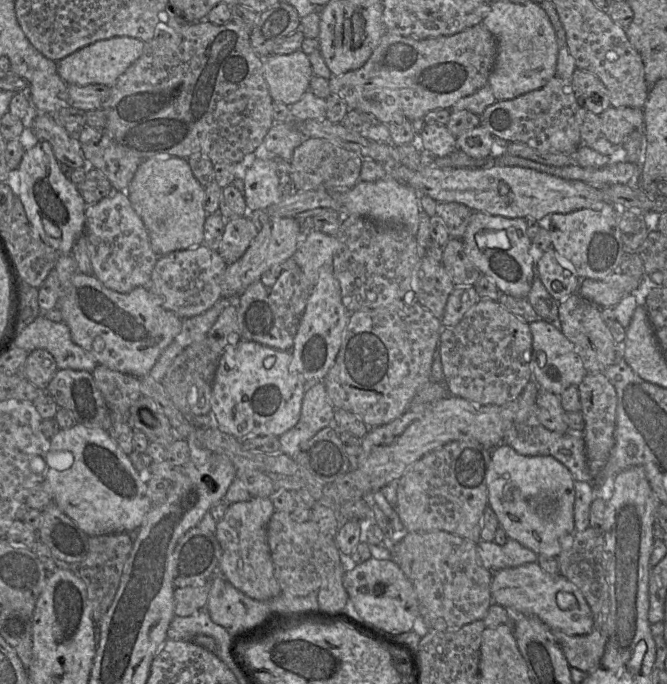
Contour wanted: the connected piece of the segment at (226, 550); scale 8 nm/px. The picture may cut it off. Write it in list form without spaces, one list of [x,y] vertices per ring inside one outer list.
[[[252,497],[248,501],[232,503],[222,520],[217,522],[214,533],[222,549],[218,573],[239,591],[260,601],[282,593],[267,541],[267,526],[275,511],[269,498]]]

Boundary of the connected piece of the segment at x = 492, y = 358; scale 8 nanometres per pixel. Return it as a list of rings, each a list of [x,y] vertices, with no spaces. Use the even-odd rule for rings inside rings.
[[[480,300],[457,325],[443,328],[439,349],[448,392],[472,402],[482,405],[506,405],[516,400],[533,379],[530,367],[532,357],[530,325],[508,311],[498,300]]]

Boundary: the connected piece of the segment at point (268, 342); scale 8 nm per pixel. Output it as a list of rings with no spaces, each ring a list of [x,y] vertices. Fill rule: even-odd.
[[[293,258],[268,270],[236,300],[237,321],[242,340],[291,351],[313,285]]]

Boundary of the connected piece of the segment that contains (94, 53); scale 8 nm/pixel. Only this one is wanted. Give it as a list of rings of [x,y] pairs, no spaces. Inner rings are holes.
[[[116,36],[97,41],[55,62],[56,71],[60,78],[68,85],[112,86],[118,78],[141,57],[143,52],[144,44],[140,39],[129,36]]]

